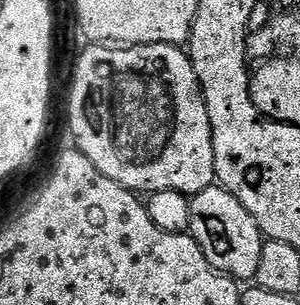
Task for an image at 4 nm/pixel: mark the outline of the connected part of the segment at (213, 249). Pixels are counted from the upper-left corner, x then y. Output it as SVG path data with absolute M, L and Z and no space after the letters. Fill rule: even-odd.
M215 184L204 192L193 195L190 198L190 207L192 208L190 234L196 240L196 244L200 244L208 264L212 264L212 268L239 283L245 284L246 281L249 283L253 280L256 268L260 268L264 235L256 220L252 220L252 216L244 208L244 204L240 204L236 196L232 196Z

